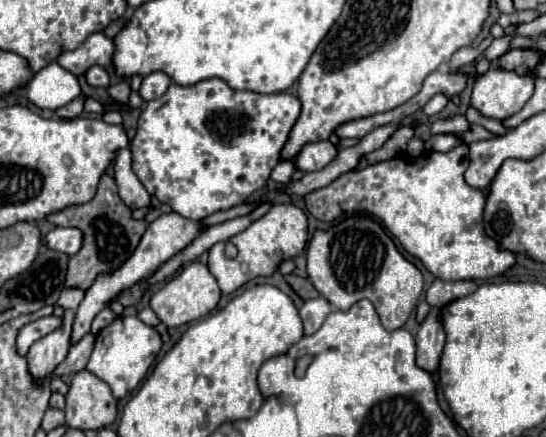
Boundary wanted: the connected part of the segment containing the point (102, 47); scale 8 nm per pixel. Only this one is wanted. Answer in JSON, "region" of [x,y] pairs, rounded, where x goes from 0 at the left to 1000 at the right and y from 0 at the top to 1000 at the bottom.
{"region":[[[170,76],[134,117],[115,117],[104,130],[104,144],[134,172],[152,172],[163,153],[185,149],[196,153],[211,121],[211,94],[192,76]]]}

